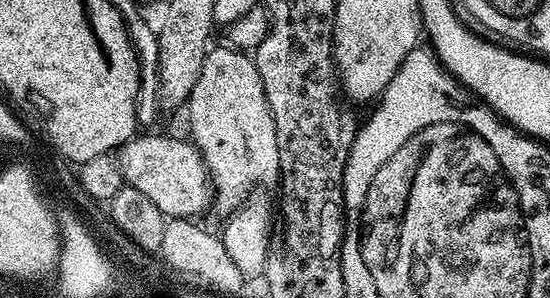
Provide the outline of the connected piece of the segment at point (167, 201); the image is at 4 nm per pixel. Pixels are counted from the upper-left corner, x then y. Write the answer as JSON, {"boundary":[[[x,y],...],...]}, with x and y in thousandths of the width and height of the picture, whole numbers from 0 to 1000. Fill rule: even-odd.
{"boundary":[[[251,450],[222,483],[209,523],[213,554],[220,560],[222,607],[240,641],[267,651],[282,691],[302,732],[338,728],[358,732],[364,711],[373,711],[391,671],[387,607],[380,597],[380,560],[369,544],[365,510],[342,466],[327,470],[322,456],[262,456]]]}

